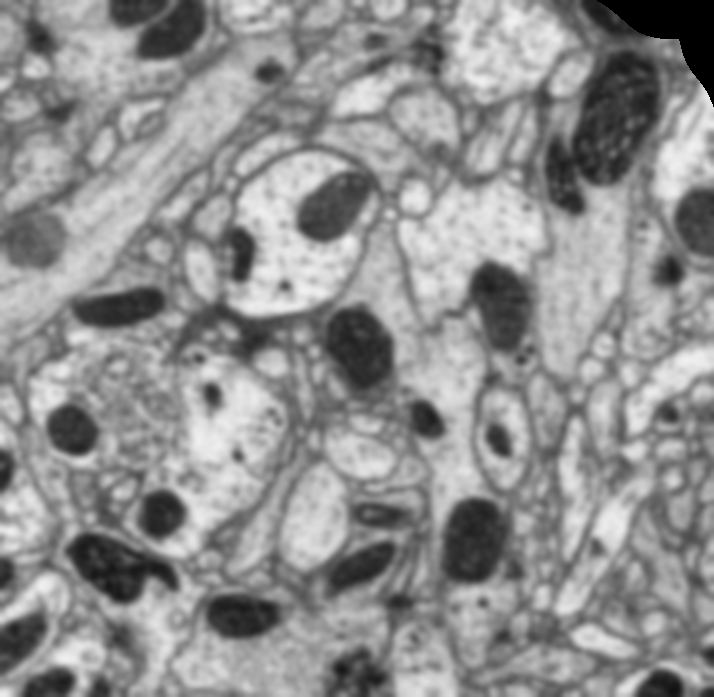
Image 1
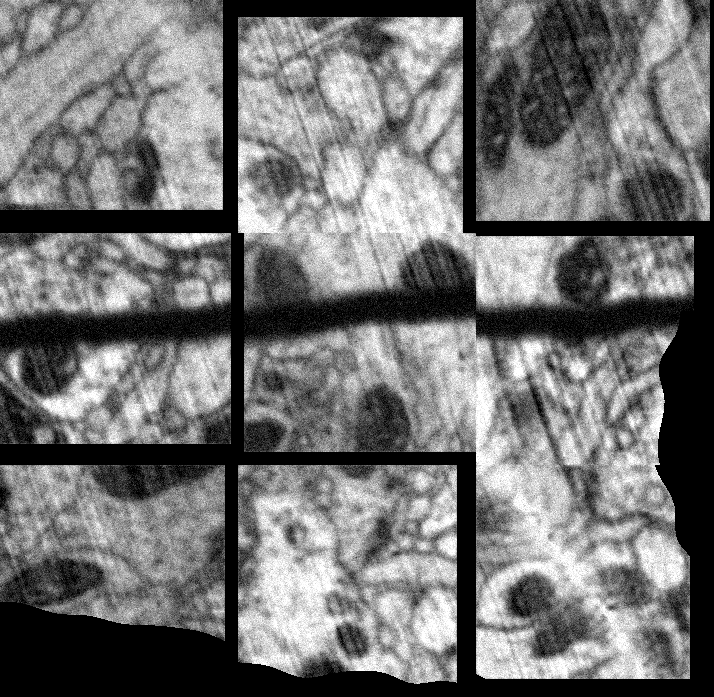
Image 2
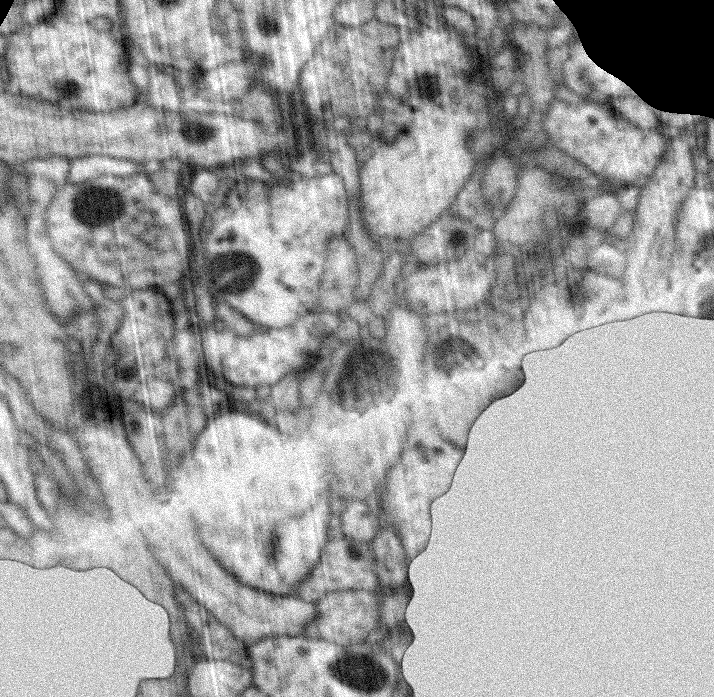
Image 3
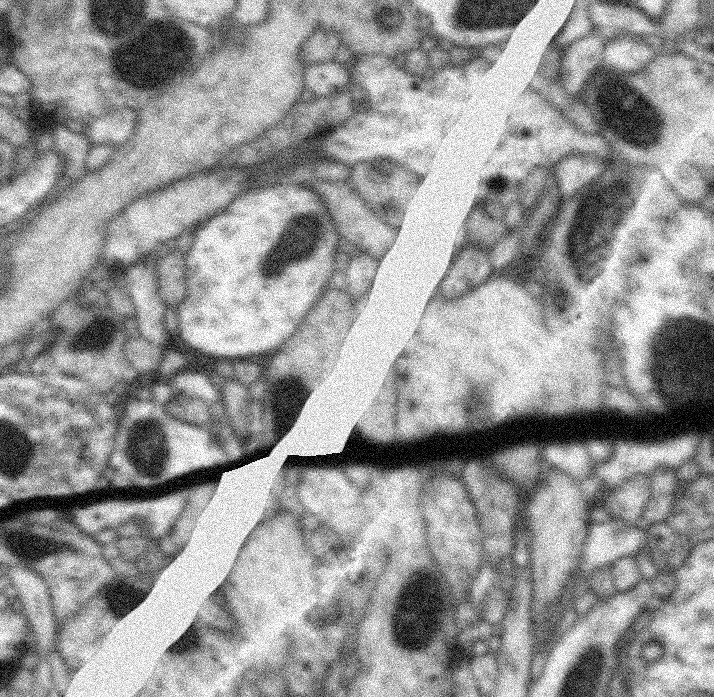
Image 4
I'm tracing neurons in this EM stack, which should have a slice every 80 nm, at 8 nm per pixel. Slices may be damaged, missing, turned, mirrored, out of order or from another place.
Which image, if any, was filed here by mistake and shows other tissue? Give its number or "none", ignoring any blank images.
none

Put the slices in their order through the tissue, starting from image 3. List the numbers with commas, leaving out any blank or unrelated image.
3, 4, 1, 2

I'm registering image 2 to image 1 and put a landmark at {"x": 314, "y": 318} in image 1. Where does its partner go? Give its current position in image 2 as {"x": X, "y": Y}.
{"x": 226, "y": 248}

